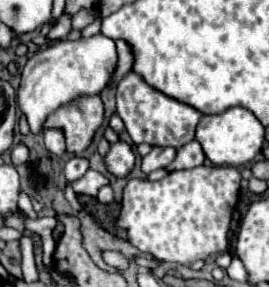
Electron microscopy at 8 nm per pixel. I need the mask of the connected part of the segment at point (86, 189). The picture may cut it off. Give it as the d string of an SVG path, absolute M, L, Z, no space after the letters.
M89 169L81 179L71 183L75 195L91 195L91 197L95 197L99 187L103 185L107 185L107 179L99 171L93 171L93 169Z

